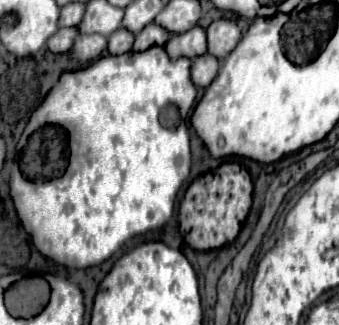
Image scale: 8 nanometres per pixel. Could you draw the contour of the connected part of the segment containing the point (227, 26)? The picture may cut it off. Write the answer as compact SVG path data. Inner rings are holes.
M218 19L208 27L208 53L216 59L228 57L228 53L240 41L240 27L234 21Z

